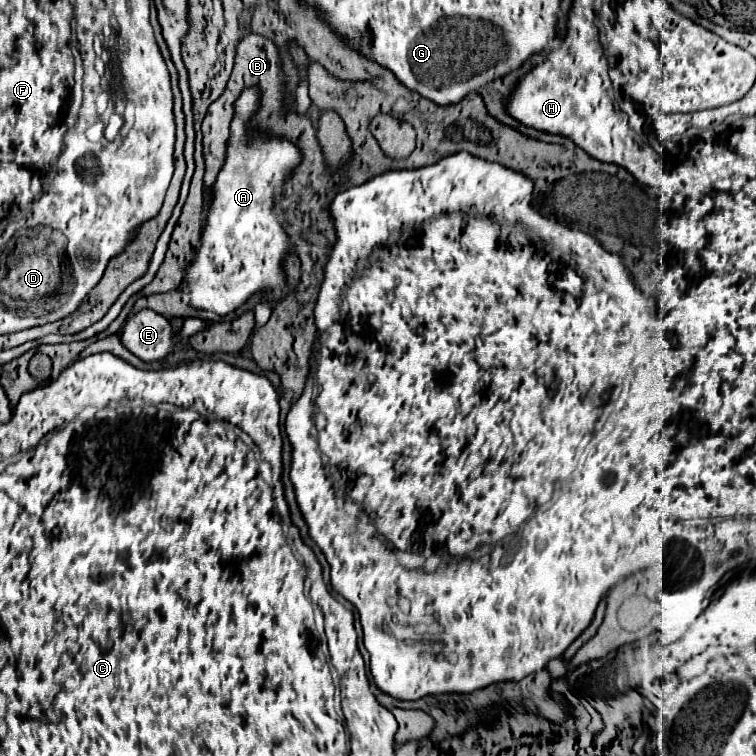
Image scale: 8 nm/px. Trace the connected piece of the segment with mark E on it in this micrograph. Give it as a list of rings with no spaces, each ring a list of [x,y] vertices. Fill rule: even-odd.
[[[142,309],[128,317],[120,341],[142,361],[164,359],[174,349],[170,321],[150,309]]]

